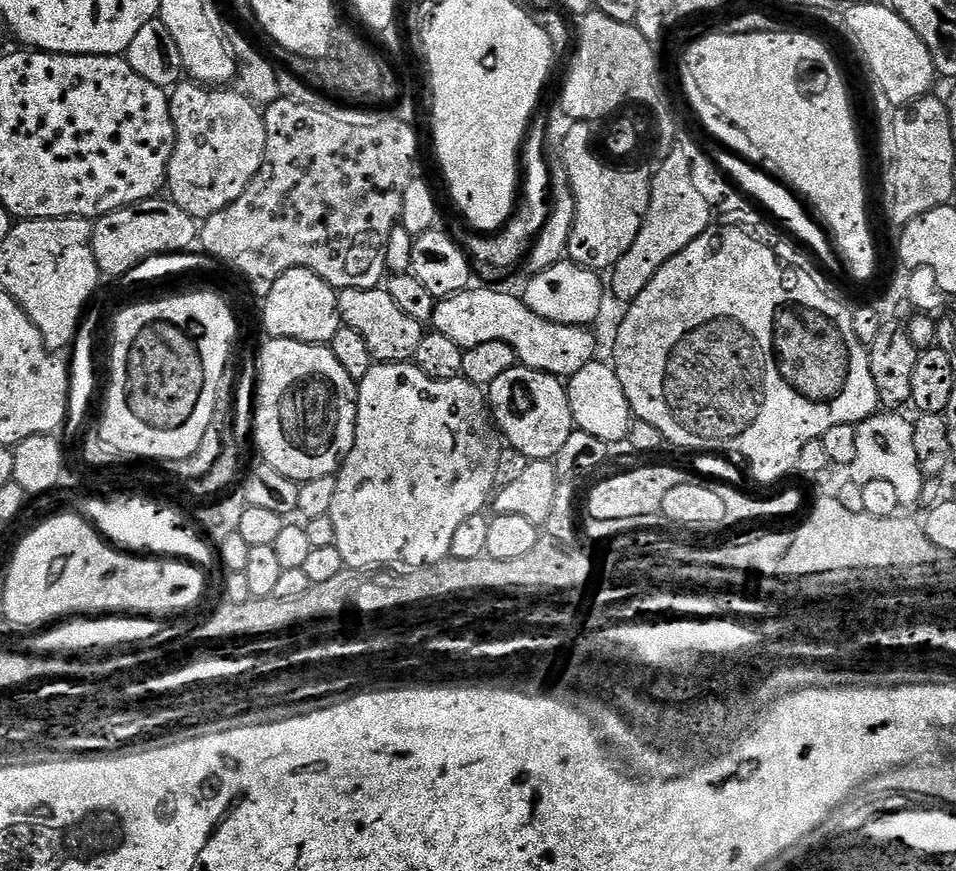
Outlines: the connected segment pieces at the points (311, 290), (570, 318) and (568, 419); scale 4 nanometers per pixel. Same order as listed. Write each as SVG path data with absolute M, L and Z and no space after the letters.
M305 268L286 270L270 286L270 294L263 297L264 304L264 328L267 335L274 340L301 340L307 344L327 345L338 334L342 327L338 314L338 302L336 301L337 289L331 288L318 274L314 274Z
M565 258L550 266L550 270L542 270L531 277L532 281L522 291L524 305L534 310L538 318L546 318L550 322L575 328L592 326L604 308L604 292L606 296L606 284L600 281L600 276L599 271L573 264Z
M523 366L506 370L506 374L494 378L494 382L487 385L486 399L501 437L511 447L526 454L529 460L552 460L558 454L558 450L562 450L566 438L570 438L574 431L565 381L561 377L551 376L549 372L539 372Z

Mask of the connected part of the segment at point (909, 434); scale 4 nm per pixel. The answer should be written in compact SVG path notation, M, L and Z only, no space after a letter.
M880 410L877 411L875 416L871 416L870 418L866 418L863 422L856 425L856 433L858 434L858 451L856 453L856 457L854 458L854 462L850 465L850 472L852 472L852 476L850 476L851 483L864 485L868 482L873 481L887 481L890 482L891 485L898 490L898 498L900 499L901 505L906 509L912 508L916 503L919 502L920 499L924 496L924 484L926 484L926 477L922 474L922 470L918 464L918 453L914 450L914 423L911 419L907 420L906 417L900 416L904 414L897 414L892 410Z

